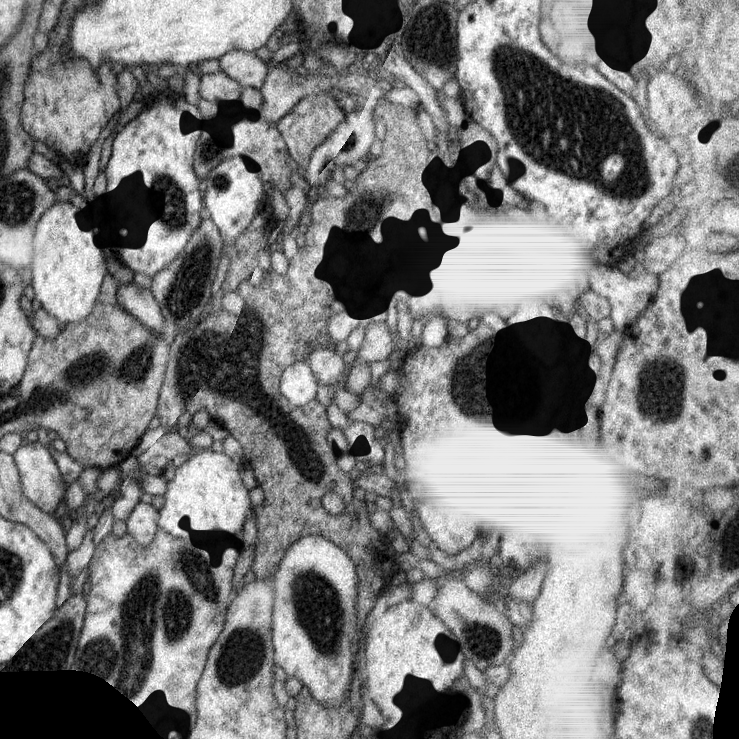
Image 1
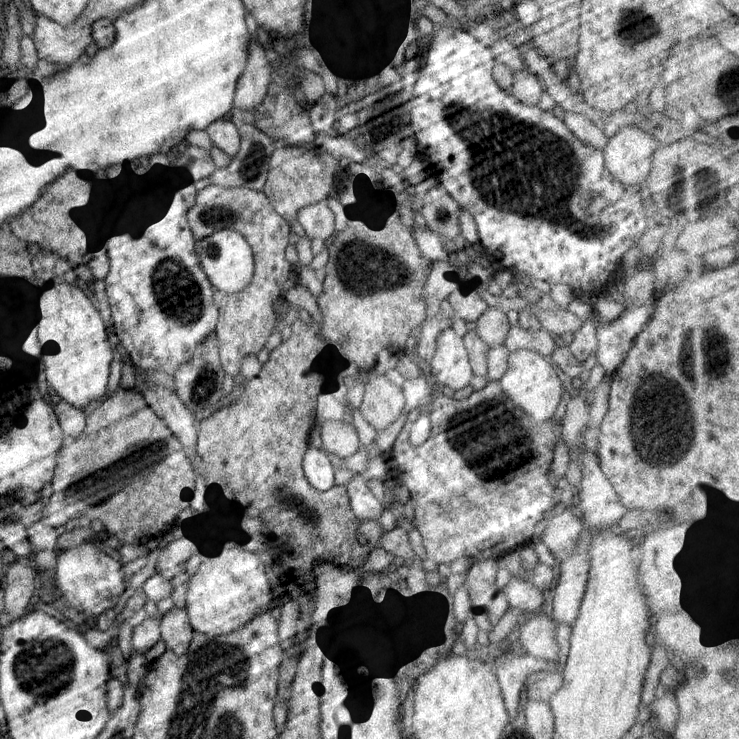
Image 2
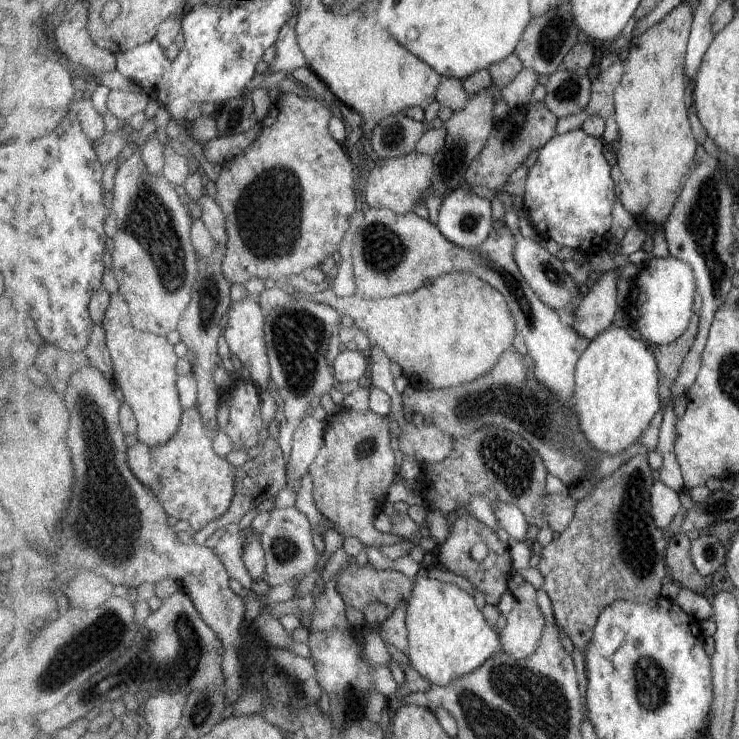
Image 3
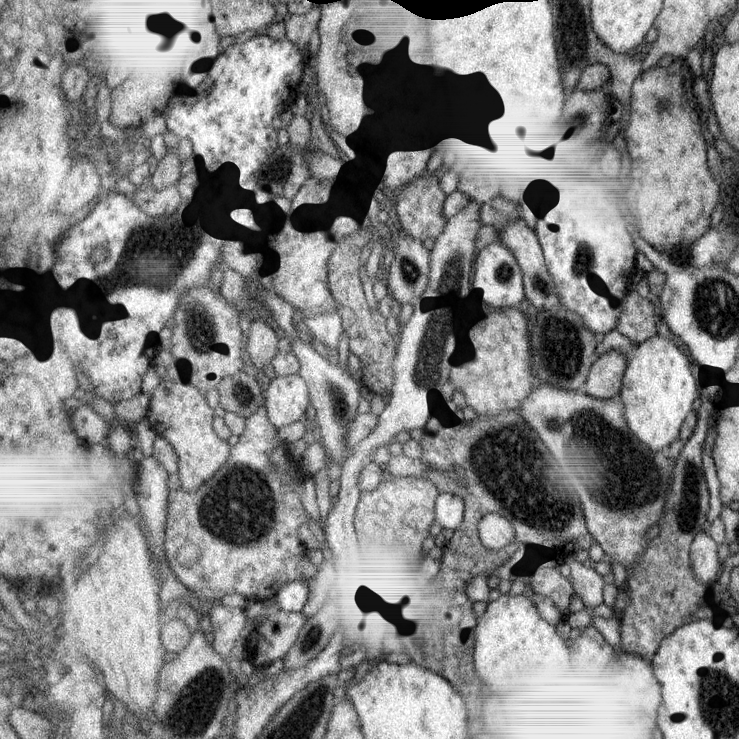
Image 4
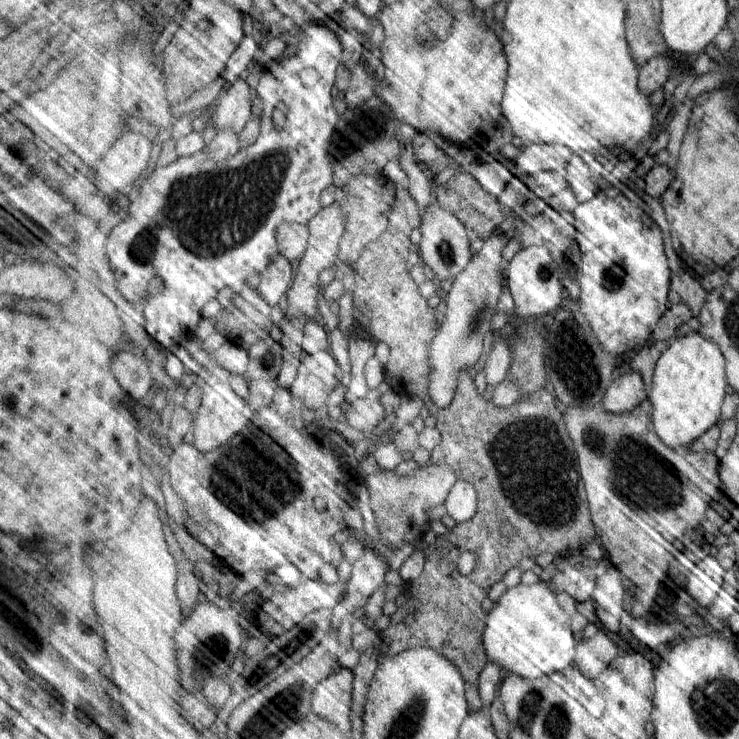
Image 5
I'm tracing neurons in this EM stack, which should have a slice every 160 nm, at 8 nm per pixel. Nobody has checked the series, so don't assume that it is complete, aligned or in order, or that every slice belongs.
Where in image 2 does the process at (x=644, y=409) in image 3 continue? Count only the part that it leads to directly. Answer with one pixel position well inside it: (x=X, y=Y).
(x=76, y=353)

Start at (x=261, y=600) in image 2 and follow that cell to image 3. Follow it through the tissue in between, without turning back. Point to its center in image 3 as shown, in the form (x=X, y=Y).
(x=447, y=637)

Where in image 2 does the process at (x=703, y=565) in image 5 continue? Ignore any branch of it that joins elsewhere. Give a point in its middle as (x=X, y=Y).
(x=90, y=582)

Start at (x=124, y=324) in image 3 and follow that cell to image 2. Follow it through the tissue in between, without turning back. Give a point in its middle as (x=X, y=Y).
(x=530, y=382)

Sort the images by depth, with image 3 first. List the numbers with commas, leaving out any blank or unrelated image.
3, 4, 5, 1, 2

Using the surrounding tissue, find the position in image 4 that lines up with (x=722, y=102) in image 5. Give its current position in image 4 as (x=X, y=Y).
(x=669, y=87)

